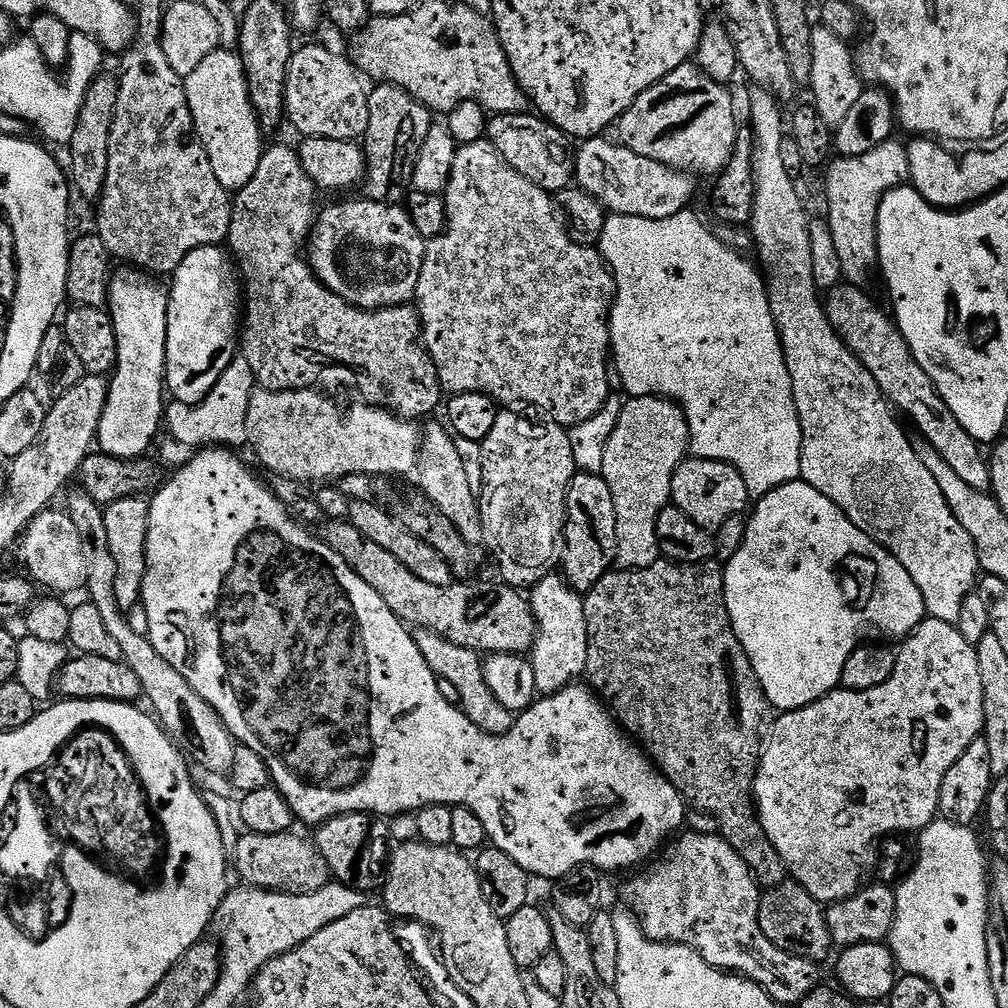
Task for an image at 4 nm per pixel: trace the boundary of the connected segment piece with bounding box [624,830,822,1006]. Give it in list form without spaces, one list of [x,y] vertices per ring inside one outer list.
[[[691,830],[685,831],[676,839],[647,867],[629,875],[632,877],[624,884],[624,900],[629,904],[625,905],[640,923],[640,929],[659,944],[685,944],[688,948],[693,948],[711,968],[754,981],[758,987],[766,990],[766,994],[770,994],[770,998],[785,1006],[798,1006],[804,1001],[806,994],[821,987],[819,963],[778,950],[778,946],[774,946],[774,942],[770,942],[770,938],[762,934],[762,926],[758,922],[762,889],[734,846],[730,846],[730,842],[726,842],[719,834]]]

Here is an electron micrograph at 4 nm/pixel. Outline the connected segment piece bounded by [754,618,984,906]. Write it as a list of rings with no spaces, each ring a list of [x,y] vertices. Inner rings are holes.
[[[925,618],[916,627],[916,631],[899,645],[895,655],[896,665],[893,673],[890,674],[888,681],[882,683],[882,686],[861,692],[845,690],[827,692],[821,700],[814,701],[810,706],[783,713],[773,723],[770,735],[766,740],[766,747],[760,758],[760,769],[756,772],[754,795],[756,797],[756,815],[760,817],[762,830],[766,834],[766,838],[770,838],[774,850],[778,850],[784,865],[788,867],[788,876],[795,883],[801,884],[822,906],[836,904],[840,900],[855,896],[861,888],[865,887],[866,881],[869,879],[867,876],[871,877],[876,871],[877,857],[874,855],[873,849],[872,852],[868,849],[872,843],[875,845],[881,838],[888,838],[893,834],[904,834],[900,832],[919,833],[937,819],[940,810],[942,778],[946,778],[946,770],[950,770],[950,766],[954,766],[954,762],[958,762],[958,758],[962,758],[962,754],[966,750],[966,746],[970,746],[970,742],[981,739],[984,730],[982,674],[978,670],[976,645],[966,642],[966,638],[962,638],[957,625]]]

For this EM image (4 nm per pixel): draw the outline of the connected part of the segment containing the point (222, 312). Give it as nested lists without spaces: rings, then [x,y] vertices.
[[[220,246],[199,248],[190,254],[186,254],[186,258],[175,270],[174,279],[176,281],[170,284],[170,299],[168,302],[168,333],[166,334],[166,370],[164,371],[164,379],[166,381],[167,391],[175,403],[197,404],[206,398],[206,394],[210,394],[210,390],[214,390],[214,386],[218,382],[218,378],[222,378],[226,366],[230,366],[232,359],[238,355],[238,325],[242,320],[242,280],[238,275],[238,269],[233,257]]]

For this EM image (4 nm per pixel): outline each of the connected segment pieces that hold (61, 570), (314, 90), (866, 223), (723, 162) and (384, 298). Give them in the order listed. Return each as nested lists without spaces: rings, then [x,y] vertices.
[[[45,510],[39,512],[24,530],[24,535],[18,541],[18,549],[20,548],[20,560],[28,567],[27,575],[41,589],[47,590],[52,594],[64,594],[60,592],[76,592],[85,587],[88,583],[86,578],[86,557],[82,555],[82,541],[78,535],[78,529],[74,526],[74,522],[70,522],[67,511],[52,512],[53,510]]]
[[[320,44],[297,47],[292,53],[284,83],[287,123],[292,123],[300,131],[301,137],[359,141],[366,134],[366,126],[370,126],[368,92],[363,83],[361,73],[347,55],[339,56]]]
[[[889,142],[870,150],[870,154],[861,156],[845,156],[831,161],[828,172],[828,213],[826,219],[834,236],[835,249],[838,252],[843,279],[853,286],[867,285],[872,271],[878,268],[880,251],[878,250],[878,210],[882,198],[890,190],[903,188],[910,180],[910,162],[907,147],[902,143]]]
[[[695,63],[678,66],[620,115],[619,143],[634,154],[642,154],[642,158],[662,162],[679,172],[715,177],[730,162],[736,145],[736,104],[728,90]]]
[[[367,198],[359,199],[348,200],[345,204],[332,204],[317,215],[316,227],[306,244],[306,259],[312,266],[312,273],[330,291],[338,294],[338,298],[356,308],[371,310],[408,304],[416,294],[426,242],[403,207],[379,204]]]

